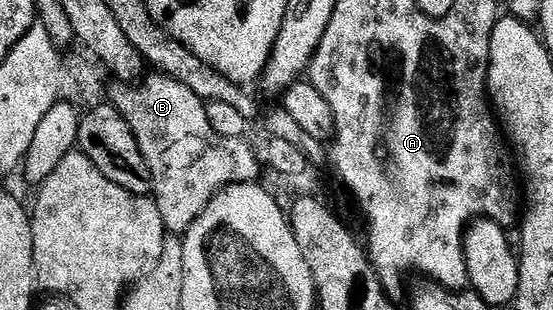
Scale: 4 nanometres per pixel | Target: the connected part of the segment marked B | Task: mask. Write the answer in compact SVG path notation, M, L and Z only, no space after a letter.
M161 73L147 74L137 85L119 81L114 85L108 91L109 102L122 114L124 121L128 121L140 145L140 153L144 153L144 161L148 161L148 169L152 169L152 198L167 232L186 232L196 217L200 217L200 213L204 213L209 203L226 187L237 183L253 183L259 178L258 155L249 147L249 142L246 139L220 137L220 133L208 125L206 104L196 97L196 93L192 93L192 89L188 89L188 85L180 85L180 81Z

